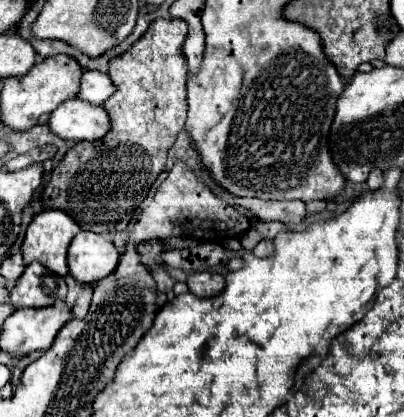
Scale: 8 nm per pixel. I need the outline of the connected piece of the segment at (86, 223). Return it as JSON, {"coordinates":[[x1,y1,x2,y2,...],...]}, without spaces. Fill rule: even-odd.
{"coordinates":[[156,18,148,30,142,34,136,44,128,48,128,52,110,60,110,78,116,84,114,96,110,96,104,108,110,114,112,130,94,142,76,144,64,160,54,168,52,178,44,190,44,204,48,208,66,210,82,230,98,232,102,236,120,232,132,220,134,210,146,198,150,186,158,178,158,174,166,168,168,150,172,148,178,132,184,128,186,120,186,74,188,66,180,56,180,48,184,46,184,36,188,34,188,24,176,18]]}

